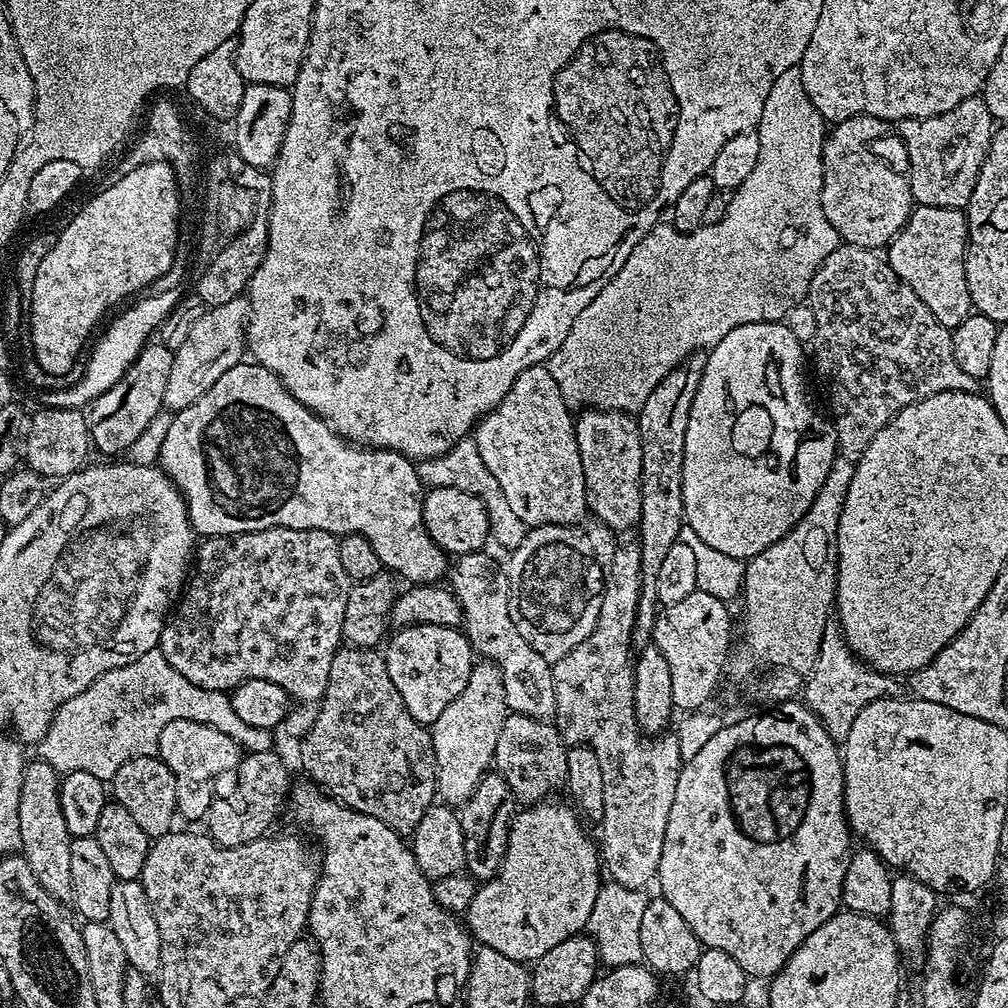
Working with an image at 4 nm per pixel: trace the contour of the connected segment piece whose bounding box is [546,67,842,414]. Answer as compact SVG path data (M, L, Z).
M799 67L786 70L786 74L781 74L778 77L778 82L774 82L774 86L770 86L770 94L766 98L762 118L754 130L758 134L758 162L752 173L746 178L746 182L742 182L742 186L738 186L732 192L732 201L723 218L716 224L703 223L692 232L679 232L676 225L671 222L661 222L653 226L646 234L646 238L642 238L642 242L638 242L638 246L634 246L634 250L630 250L630 258L626 258L626 262L622 262L622 270L618 270L618 274L614 274L614 278L610 278L610 282L606 282L606 286L602 286L602 290L598 290L598 294L590 302L590 306L586 306L586 310L582 310L582 314L578 314L578 318L574 318L574 326L570 326L570 334L566 334L562 346L558 346L558 350L554 350L554 354L546 361L546 366L550 370L550 374L554 374L554 382L558 382L569 409L604 409L631 414L639 413L646 398L650 398L654 386L658 386L658 382L662 382L662 378L666 378L666 374L670 374L670 370L678 367L689 354L711 348L713 344L726 338L726 334L730 334L730 330L734 330L734 326L746 326L750 322L783 321L788 312L807 297L808 287L818 266L822 266L825 258L842 241L834 230L834 226L830 226L830 222L822 210L826 121L824 115L814 106L814 102L810 102L810 94L806 94L806 86L802 86L802 74Z

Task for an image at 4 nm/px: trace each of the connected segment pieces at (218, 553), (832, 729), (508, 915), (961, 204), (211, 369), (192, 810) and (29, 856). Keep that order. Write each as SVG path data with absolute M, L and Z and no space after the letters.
M293 528L254 530L237 536L209 536L201 539L195 549L194 563L191 565L190 575L182 589L182 595L179 597L174 611L164 621L158 651L164 655L166 662L170 662L170 666L174 666L174 670L178 670L178 674L182 674L182 678L186 678L189 682L194 682L194 686L202 686L206 690L231 693L233 688L237 688L239 684L247 680L274 682L278 686L282 686L282 690L286 690L286 694L295 703L296 700L300 703L297 708L296 705L289 707L288 716L297 717L302 722L316 720L320 713L319 703L324 699L326 682L330 678L330 662L335 658L342 644L340 631L346 614L346 598L350 587L346 570L342 570L342 561L338 559L339 545L339 539L328 532L294 530Z
M828 622L823 625L820 634L820 657L811 672L807 673L802 684L802 700L826 726L833 740L842 742L850 734L850 726L854 726L854 718L870 702L879 696L887 696L897 691L891 675L875 672L862 660L857 660L848 651L844 642L844 634L840 631L839 623Z
M556 798L539 806L521 807L513 815L502 866L495 876L485 879L477 887L466 913L466 927L477 945L498 950L498 954L506 954L506 958L534 962L542 958L546 950L558 946L558 942L566 942L566 938L581 935L587 929L590 912L602 885L602 857L597 841L588 837L583 826L575 807L568 802L559 804Z
M979 95L966 98L954 106L954 110L946 110L946 114L934 114L930 118L910 118L899 121L900 140L904 143L904 152L908 155L906 175L910 180L913 201L917 205L942 206L943 208L967 209L970 194L974 194L974 186L978 174L982 170L982 162L990 150L990 142L994 131L994 121L990 110L986 110L986 102Z
M247 295L230 298L230 302L222 302L222 306L205 307L198 322L187 332L182 346L172 353L164 395L164 408L169 413L181 412L186 406L198 402L198 398L202 398L202 394L206 394L206 390L226 374L226 370L245 359L249 314Z
M175 720L162 726L158 755L164 765L174 774L174 790L176 791L176 811L188 820L203 821L208 814L208 807L217 795L216 779L224 771L235 769L242 749L222 730L214 730L202 722Z
M36 758L29 761L23 770L19 786L18 822L19 851L24 861L30 866L34 876L47 893L58 902L66 902L72 896L70 882L70 840L66 830L65 818L62 816L59 773L44 760Z

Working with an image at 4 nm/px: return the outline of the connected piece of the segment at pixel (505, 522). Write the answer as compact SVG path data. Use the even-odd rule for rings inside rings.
M465 438L457 442L444 456L436 456L433 460L419 461L418 471L420 482L425 489L457 488L483 500L489 510L494 510L494 527L490 532L491 539L497 540L505 550L522 546L529 525L524 524L522 518L518 518L518 514L514 514L514 510L510 510L510 505L506 502L506 494L502 494L502 486L498 486L498 482L494 482L494 474L490 474L490 470L486 470L486 462L482 462L482 454L478 454L475 439Z

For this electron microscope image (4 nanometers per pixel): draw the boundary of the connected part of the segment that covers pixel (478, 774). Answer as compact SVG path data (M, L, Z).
M485 659L473 663L470 682L466 682L462 694L458 694L458 698L454 698L454 702L450 702L430 725L436 759L436 791L443 803L460 806L470 798L478 782L493 767L498 733L509 715L500 665Z

